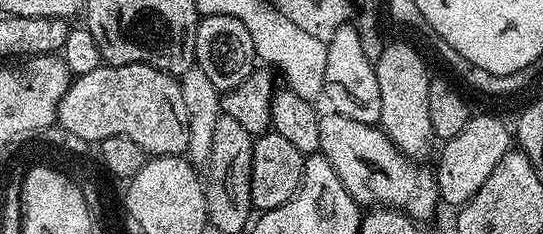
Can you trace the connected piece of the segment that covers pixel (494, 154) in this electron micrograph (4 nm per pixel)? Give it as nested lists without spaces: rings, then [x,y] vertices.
[[[480,113],[469,116],[466,127],[458,131],[458,135],[447,138],[444,145],[439,146],[438,157],[440,153],[440,162],[434,165],[438,191],[440,192],[441,202],[449,201],[453,207],[465,205],[482,188],[482,183],[486,183],[486,178],[490,176],[490,171],[498,167],[502,155],[510,152],[510,146],[513,144],[514,137],[504,126],[504,121],[500,117],[495,117],[492,113]]]

